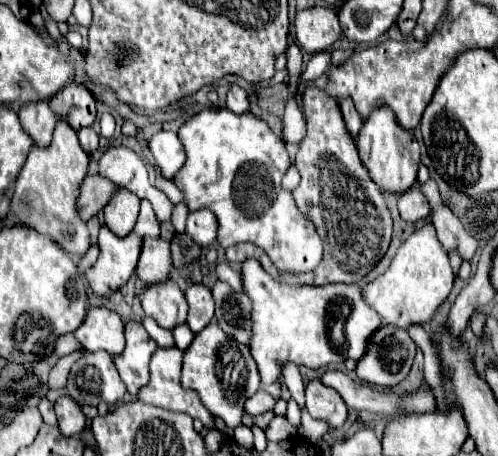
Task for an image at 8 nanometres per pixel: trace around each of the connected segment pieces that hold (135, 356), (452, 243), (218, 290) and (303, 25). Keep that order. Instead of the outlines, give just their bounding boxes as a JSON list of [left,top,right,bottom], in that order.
[[114,322,156,396],[420,180,480,260],[212,282,252,346],[296,8,342,54]]

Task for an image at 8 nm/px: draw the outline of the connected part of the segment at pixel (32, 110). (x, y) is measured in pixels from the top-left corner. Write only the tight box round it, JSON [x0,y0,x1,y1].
[18,100,58,148]

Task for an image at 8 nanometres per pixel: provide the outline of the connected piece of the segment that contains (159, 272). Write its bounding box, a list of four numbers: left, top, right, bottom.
[136,238,172,286]

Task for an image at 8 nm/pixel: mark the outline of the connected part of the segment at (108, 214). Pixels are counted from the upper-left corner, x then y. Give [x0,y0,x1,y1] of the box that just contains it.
[104,188,140,236]

